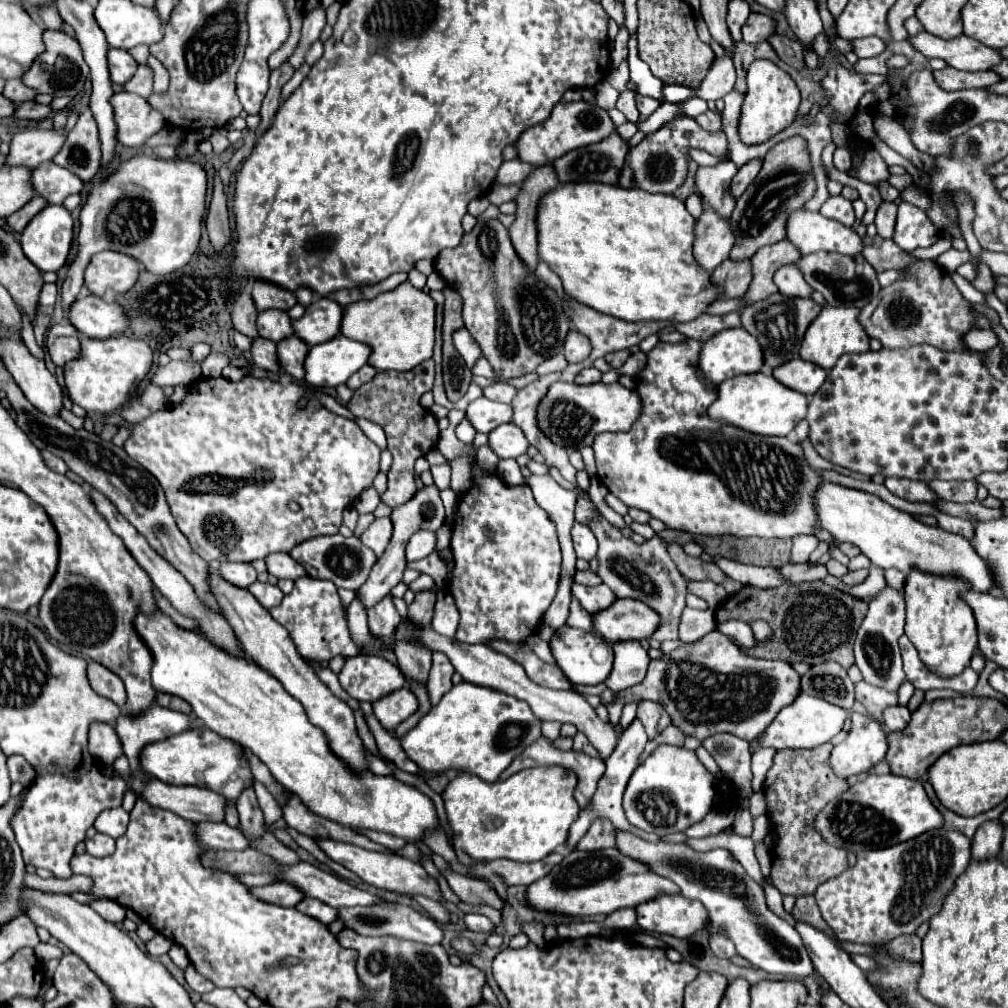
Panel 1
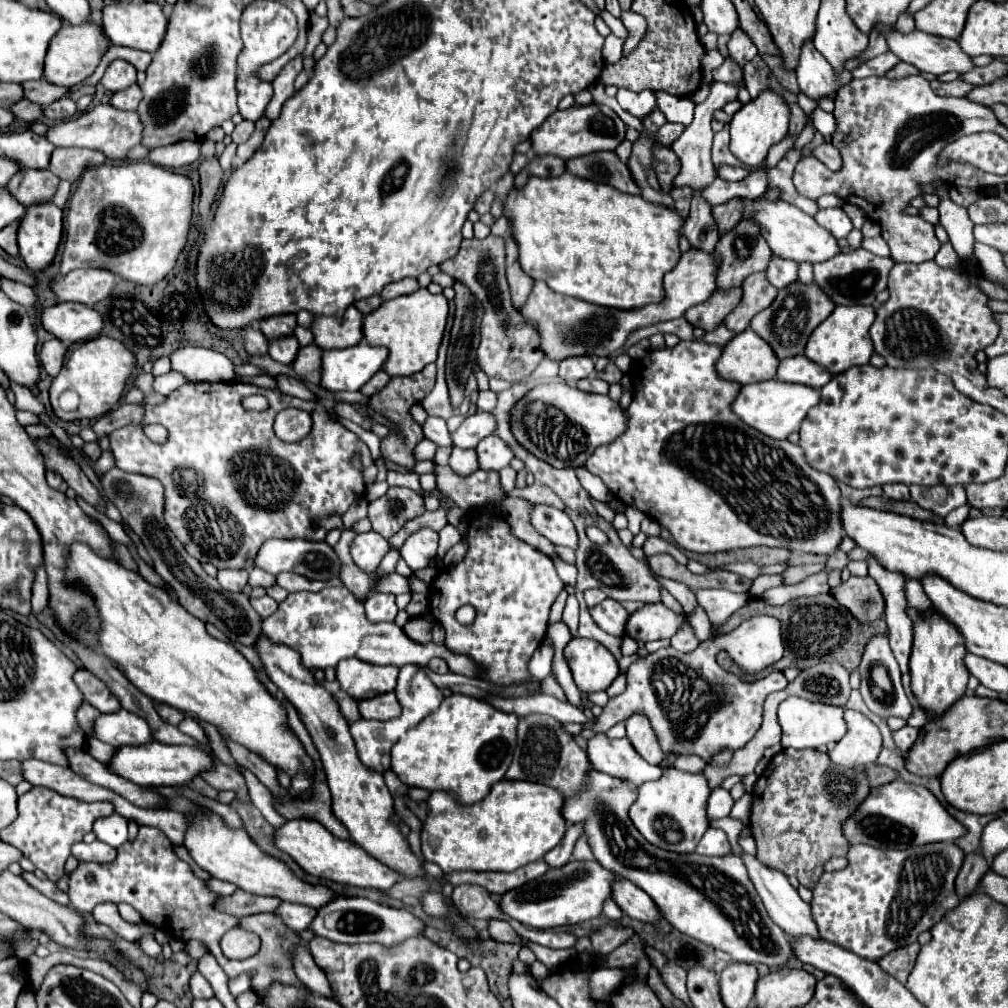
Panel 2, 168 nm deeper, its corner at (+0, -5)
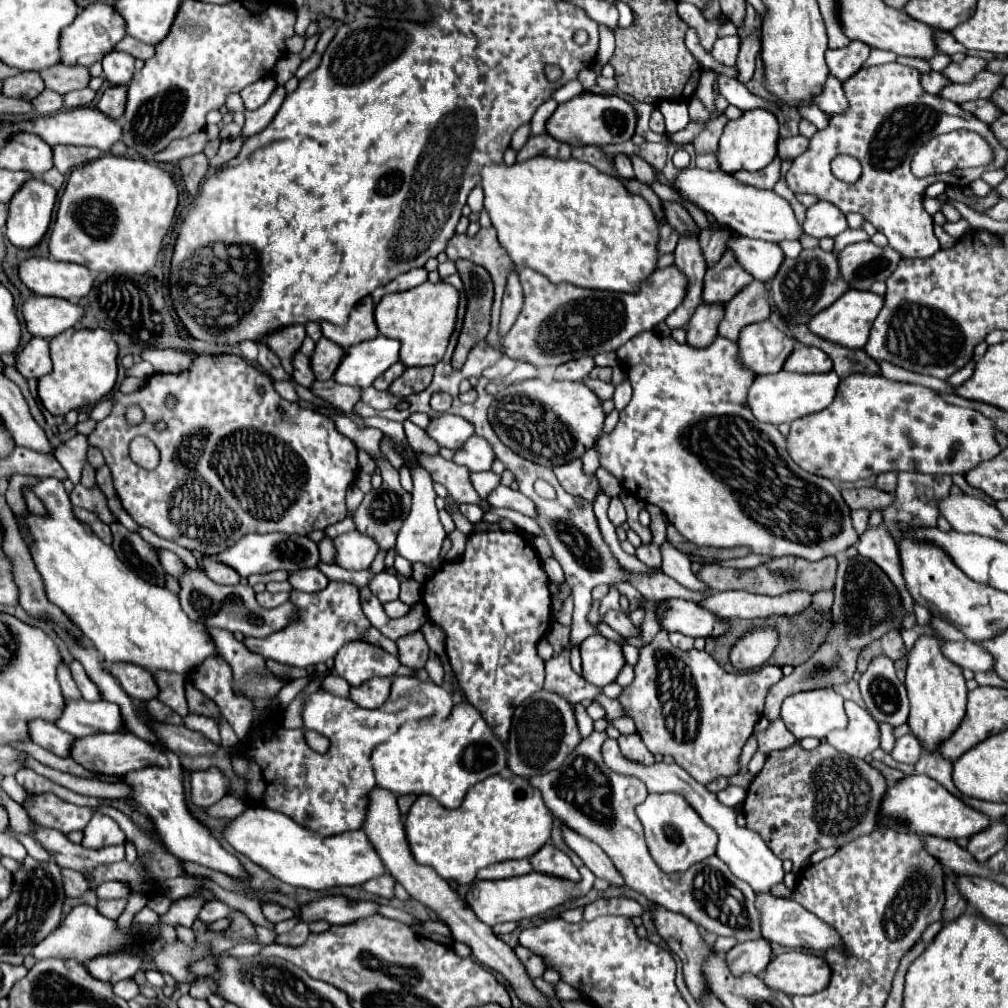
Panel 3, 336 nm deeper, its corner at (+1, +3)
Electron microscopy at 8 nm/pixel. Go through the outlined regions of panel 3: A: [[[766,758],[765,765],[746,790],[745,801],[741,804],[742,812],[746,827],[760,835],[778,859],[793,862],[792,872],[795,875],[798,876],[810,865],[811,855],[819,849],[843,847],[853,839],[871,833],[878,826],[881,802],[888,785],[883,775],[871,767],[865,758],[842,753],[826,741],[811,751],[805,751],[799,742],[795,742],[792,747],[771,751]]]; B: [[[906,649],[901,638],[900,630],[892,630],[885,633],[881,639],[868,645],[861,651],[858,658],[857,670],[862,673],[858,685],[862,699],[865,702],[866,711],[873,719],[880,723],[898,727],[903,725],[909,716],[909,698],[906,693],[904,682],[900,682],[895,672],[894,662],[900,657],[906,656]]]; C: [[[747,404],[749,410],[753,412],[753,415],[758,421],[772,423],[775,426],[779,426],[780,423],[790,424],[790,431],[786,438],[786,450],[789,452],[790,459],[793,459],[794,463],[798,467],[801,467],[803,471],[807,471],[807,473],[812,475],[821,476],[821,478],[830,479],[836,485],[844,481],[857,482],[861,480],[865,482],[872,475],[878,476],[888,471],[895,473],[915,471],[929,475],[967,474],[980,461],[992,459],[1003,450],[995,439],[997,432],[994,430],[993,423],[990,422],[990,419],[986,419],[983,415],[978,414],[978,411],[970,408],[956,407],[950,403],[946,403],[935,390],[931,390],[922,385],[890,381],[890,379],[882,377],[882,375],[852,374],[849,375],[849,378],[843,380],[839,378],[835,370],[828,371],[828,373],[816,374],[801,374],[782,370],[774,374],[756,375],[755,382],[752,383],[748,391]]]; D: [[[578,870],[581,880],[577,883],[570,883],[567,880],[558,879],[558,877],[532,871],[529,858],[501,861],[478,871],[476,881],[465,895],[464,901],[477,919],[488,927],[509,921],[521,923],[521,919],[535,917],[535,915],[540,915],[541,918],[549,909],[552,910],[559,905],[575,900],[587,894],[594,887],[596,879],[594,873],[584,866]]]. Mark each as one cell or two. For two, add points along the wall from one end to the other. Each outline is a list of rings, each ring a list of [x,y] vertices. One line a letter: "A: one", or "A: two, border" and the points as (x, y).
A: one
B: two, border (894, 661), (887, 655), (878, 655), (862, 674)
C: two, border (842, 380), (837, 386), (834, 398), (826, 407), (796, 418), (790, 424)
D: two, border (532, 871), (508, 878), (476, 880)

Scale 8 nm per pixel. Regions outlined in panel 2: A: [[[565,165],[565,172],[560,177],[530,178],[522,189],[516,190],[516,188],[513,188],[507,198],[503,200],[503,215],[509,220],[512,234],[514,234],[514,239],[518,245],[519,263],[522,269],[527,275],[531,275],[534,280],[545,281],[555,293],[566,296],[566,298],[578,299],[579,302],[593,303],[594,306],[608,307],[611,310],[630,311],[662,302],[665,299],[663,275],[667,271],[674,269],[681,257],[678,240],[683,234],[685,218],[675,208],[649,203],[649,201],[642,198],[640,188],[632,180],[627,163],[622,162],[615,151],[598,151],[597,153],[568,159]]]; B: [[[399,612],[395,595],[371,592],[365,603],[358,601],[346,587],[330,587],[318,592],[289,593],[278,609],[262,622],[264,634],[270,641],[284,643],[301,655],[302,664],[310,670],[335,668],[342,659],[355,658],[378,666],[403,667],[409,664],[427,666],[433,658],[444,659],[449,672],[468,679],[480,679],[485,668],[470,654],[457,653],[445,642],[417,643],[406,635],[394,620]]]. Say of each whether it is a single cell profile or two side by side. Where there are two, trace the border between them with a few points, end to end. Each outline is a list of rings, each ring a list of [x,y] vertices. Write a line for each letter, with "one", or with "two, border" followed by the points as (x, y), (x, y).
A: two, border (565, 172), (587, 178), (593, 182), (610, 184), (629, 194), (640, 195)
B: two, border (363, 604), (364, 614), (371, 622), (387, 621), (393, 623)

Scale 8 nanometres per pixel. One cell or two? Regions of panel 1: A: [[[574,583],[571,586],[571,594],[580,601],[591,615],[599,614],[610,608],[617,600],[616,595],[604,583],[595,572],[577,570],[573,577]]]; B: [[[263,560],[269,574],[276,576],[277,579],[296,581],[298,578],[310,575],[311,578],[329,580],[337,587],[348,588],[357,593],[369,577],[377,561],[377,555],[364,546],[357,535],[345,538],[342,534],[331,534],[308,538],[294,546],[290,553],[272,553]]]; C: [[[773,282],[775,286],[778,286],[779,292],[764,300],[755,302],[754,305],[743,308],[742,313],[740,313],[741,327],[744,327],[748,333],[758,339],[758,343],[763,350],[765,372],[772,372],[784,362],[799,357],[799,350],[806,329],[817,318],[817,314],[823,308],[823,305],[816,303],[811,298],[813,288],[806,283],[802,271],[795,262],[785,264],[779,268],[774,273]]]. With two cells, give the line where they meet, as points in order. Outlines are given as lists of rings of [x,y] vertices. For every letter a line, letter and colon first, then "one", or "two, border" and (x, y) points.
A: two, border (574, 582), (582, 583), (586, 586), (601, 583)
B: two, border (289, 553), (299, 563), (309, 574)
C: two, border (779, 291), (790, 296), (810, 297)

